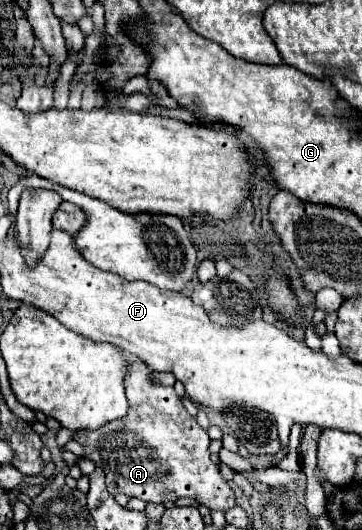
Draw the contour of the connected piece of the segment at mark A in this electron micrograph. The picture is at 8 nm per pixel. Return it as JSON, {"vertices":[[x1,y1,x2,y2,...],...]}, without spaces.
{"vertices":[[131,362,125,374,125,394,129,400,127,416,97,430,79,430,73,438,83,446,85,458,105,472,107,490,157,504,191,496,209,510,233,508,233,490,209,458,209,436,185,410,173,386,155,384,153,368,145,362]]}

